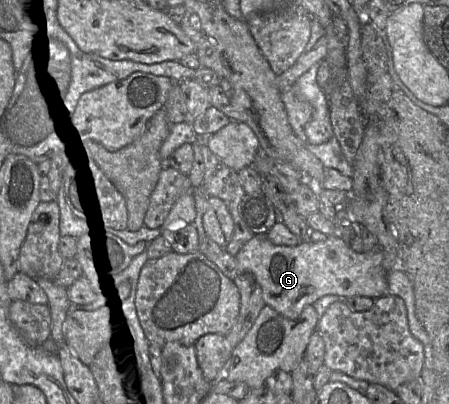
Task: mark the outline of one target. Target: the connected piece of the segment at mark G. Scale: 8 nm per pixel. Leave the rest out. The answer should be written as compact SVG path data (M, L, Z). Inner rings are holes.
M255 235L235 255L239 272L250 273L260 286L265 305L277 311L282 317L296 320L306 306L318 299L335 295L341 299L358 296L377 299L388 294L388 271L383 267L383 253L374 249L367 253L355 252L348 243L336 236L328 236L320 241L302 240L296 246L273 244L265 235Z

